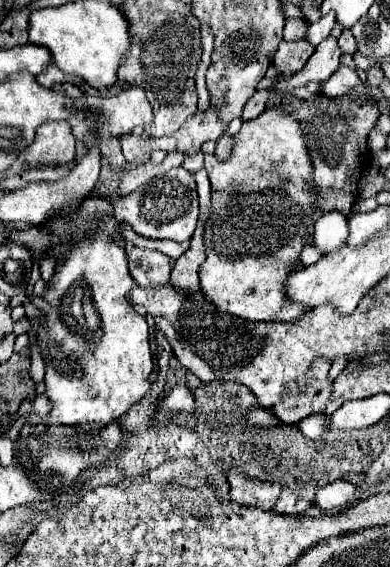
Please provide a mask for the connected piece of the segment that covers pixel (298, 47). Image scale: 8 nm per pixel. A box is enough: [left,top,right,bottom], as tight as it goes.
[273,40,315,74]

